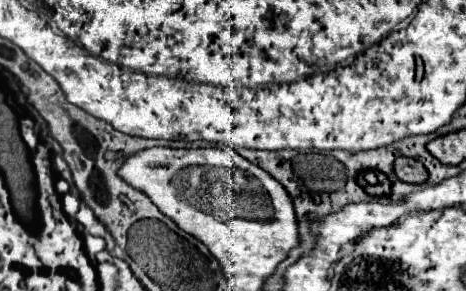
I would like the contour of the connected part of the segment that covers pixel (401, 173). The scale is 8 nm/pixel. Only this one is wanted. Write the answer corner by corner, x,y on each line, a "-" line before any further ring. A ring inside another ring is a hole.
397,158
395,160
395,176
409,184
423,184
427,180
427,170
419,160
413,158

